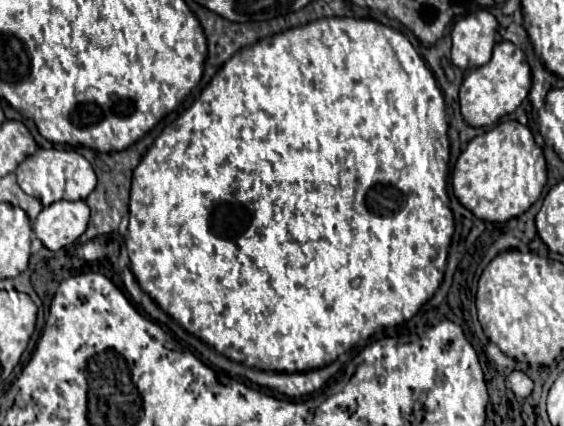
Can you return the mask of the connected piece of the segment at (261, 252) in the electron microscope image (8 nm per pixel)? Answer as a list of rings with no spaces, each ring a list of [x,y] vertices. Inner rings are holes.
[[[330,17],[318,19],[314,23],[286,29],[278,35],[266,37],[228,59],[212,77],[208,87],[202,91],[200,99],[184,111],[174,123],[170,123],[154,145],[148,149],[140,165],[132,175],[130,191],[130,225],[128,225],[128,255],[130,269],[122,271],[122,281],[130,297],[158,323],[170,323],[170,317],[180,321],[188,331],[176,329],[174,333],[188,343],[202,361],[224,369],[232,377],[248,379],[260,387],[274,389],[286,397],[302,397],[318,391],[326,381],[340,369],[336,361],[342,353],[350,351],[360,341],[366,341],[378,329],[396,327],[412,319],[418,309],[432,299],[443,279],[448,251],[454,233],[454,217],[450,209],[447,193],[448,162],[450,144],[448,140],[446,103],[438,83],[412,47],[412,43],[400,31],[394,31],[372,19],[352,19],[352,17]]]

